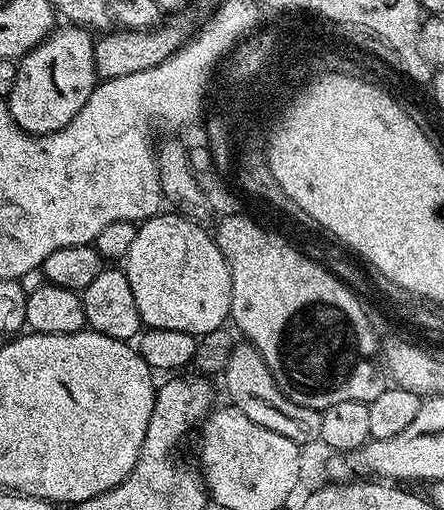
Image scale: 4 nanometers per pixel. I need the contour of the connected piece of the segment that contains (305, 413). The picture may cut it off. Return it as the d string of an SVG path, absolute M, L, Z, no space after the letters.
M245 341L235 342L226 370L221 372L220 379L226 382L226 391L230 394L229 402L238 407L244 417L256 421L256 425L264 425L264 429L272 429L272 433L280 433L280 437L288 437L299 445L319 442L322 412L296 405L296 401L286 396L276 385L264 357L260 357L252 344Z

